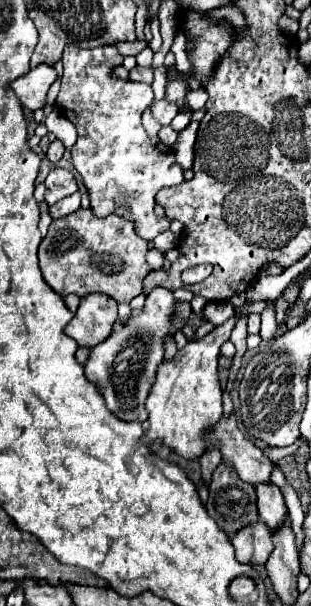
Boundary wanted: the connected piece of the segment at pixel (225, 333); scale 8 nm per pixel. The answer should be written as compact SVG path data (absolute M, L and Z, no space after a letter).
M231 317L223 325L215 327L209 335L187 343L181 351L177 351L173 361L163 361L163 365L157 371L157 379L151 387L151 393L147 397L147 413L149 413L149 439L161 439L163 445L167 445L173 453L177 453L183 459L199 459L207 449L205 435L219 423L223 415L221 405L221 387L217 377L217 359L219 359L219 347L231 337L231 331L235 327L237 319Z

